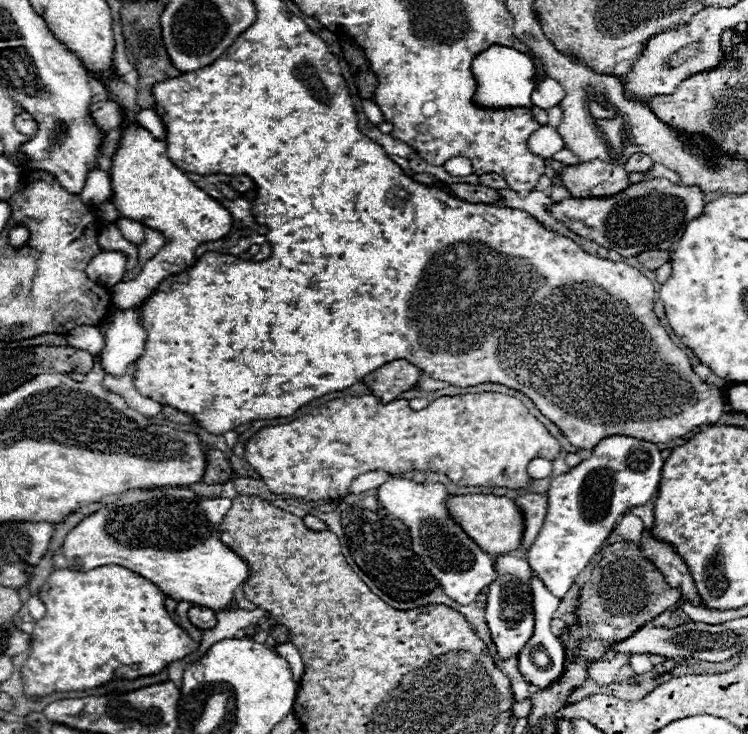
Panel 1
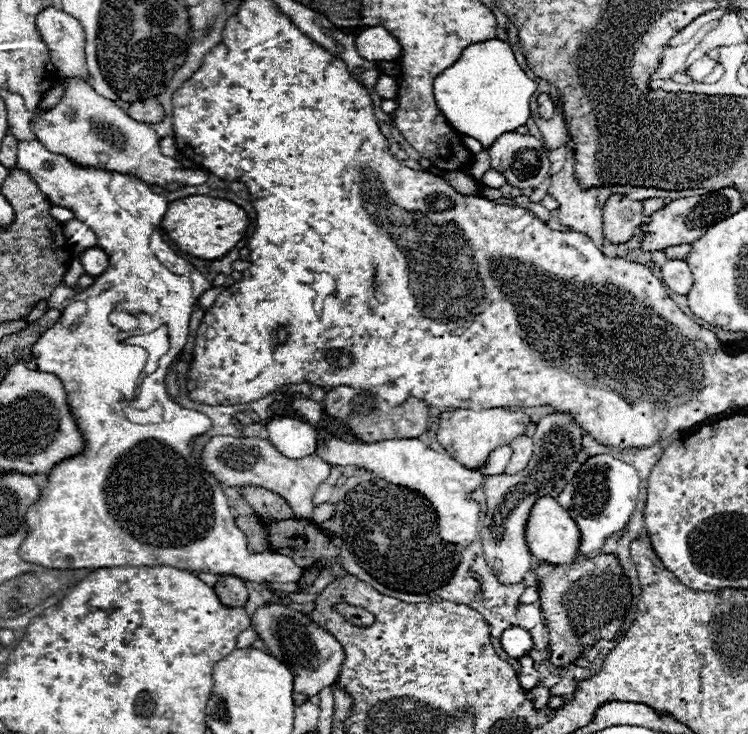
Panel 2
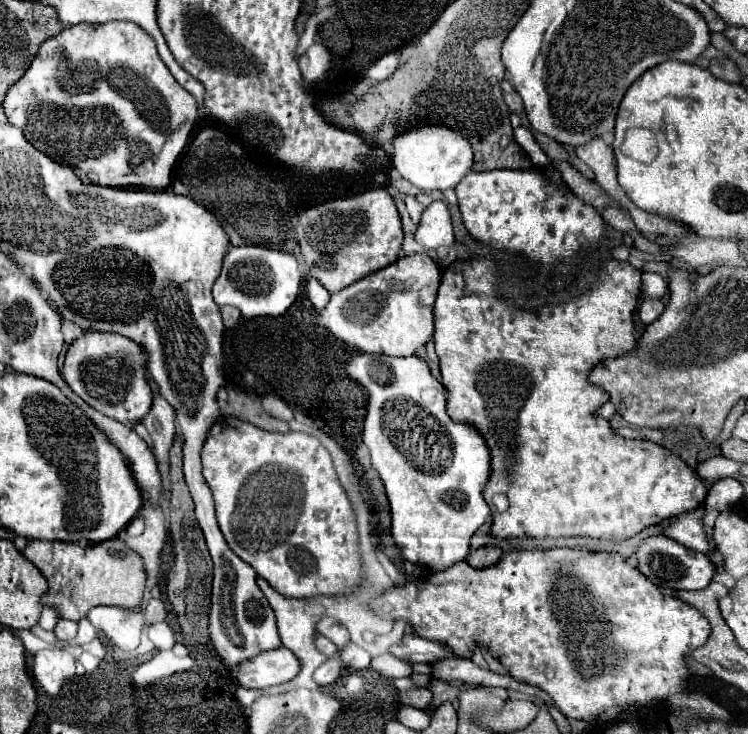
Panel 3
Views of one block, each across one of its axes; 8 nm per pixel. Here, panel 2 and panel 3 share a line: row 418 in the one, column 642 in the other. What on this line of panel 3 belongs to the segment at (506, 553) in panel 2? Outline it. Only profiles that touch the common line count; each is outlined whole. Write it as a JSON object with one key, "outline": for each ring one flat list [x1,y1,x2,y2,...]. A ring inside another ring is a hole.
{"outline":[[650,536,640,542,634,554,636,568,656,586,670,588,670,590,702,590,710,584,714,576,714,564,708,560,706,554,690,550,666,536]]}

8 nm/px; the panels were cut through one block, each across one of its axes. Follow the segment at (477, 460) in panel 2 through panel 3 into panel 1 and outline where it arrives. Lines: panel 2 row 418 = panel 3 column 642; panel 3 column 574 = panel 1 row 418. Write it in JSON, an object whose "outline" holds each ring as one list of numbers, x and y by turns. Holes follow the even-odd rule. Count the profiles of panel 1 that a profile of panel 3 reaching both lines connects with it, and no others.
{"outline":[[482,392,482,394,462,394,462,396,442,396,434,402,430,402,424,410,414,412,408,406,408,400,394,400,390,404,378,404,374,396,344,396,344,398,336,398,332,402,326,402,318,408,312,408,308,416,300,416,298,420,292,420,290,424,282,424,282,426,266,426,262,430,258,430,258,434,254,434,246,446,244,446,244,458,248,460,248,464,262,476,262,480,266,482,266,486,274,492,274,494,292,494,304,500,330,500,330,498,340,498,348,494,348,488,352,484,352,480,360,474,366,474,368,470,384,470,390,474,404,474,408,470,434,470,434,472,442,472,446,474,454,484,458,486,490,486,490,488,522,488,530,482,528,478,528,462,530,458,550,458,554,460,560,454,560,444,550,436,550,432,544,428,544,424,540,424,530,412,528,408,512,396,506,394,496,394,496,392]]}

